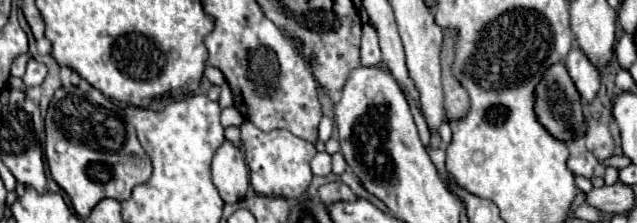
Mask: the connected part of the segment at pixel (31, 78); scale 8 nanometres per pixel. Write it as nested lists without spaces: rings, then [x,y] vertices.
[[[30,58],[28,66],[26,66],[26,74],[22,78],[24,84],[26,86],[38,86],[38,84],[42,84],[44,78],[46,78],[46,66],[40,64],[40,62],[36,62],[34,58]]]

